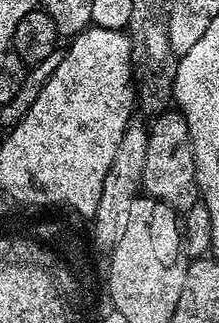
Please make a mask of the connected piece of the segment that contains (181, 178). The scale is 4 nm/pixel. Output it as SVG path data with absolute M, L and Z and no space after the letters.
M177 110L163 112L154 117L147 137L149 146L145 150L144 193L174 208L176 213L187 213L194 204L200 203L200 198L195 181L193 142L189 138L189 126L185 118Z

